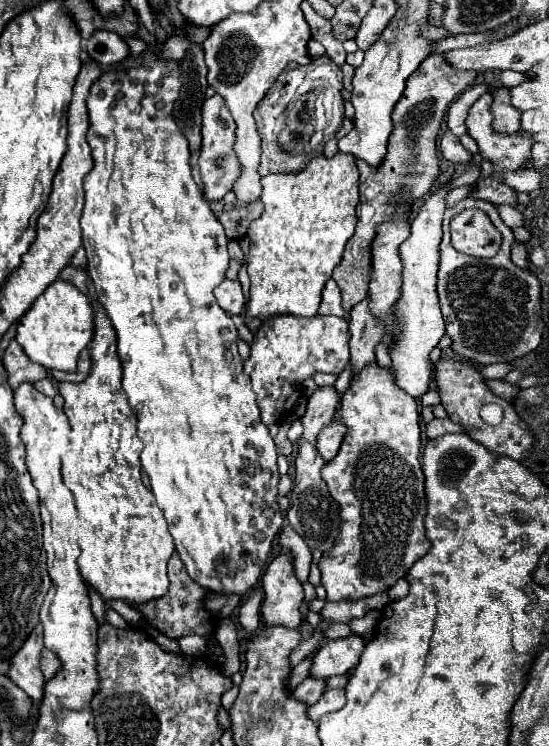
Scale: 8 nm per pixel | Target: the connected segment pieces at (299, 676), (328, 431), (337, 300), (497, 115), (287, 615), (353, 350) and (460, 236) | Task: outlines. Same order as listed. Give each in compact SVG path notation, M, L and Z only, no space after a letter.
M304 659L300 665L292 669L292 677L288 677L288 689L296 689L308 677L310 665L312 665L312 659Z
M334 421L332 425L324 427L320 433L318 433L318 439L316 439L316 449L320 453L320 457L324 461L332 461L342 445L342 439L344 439L346 431L344 431L344 425Z
M330 279L324 287L324 297L320 303L320 311L322 315L336 315L336 317L346 317L344 307L342 307L342 297L340 297L340 287L336 285L334 279Z
M498 87L494 89L494 103L492 103L492 115L494 115L494 123L492 127L498 133L516 133L520 131L520 111L516 107L512 107L510 103L510 91L506 87Z
M286 549L270 563L262 583L264 603L260 613L264 625L284 625L288 629L296 629L302 623L298 607L304 599L304 591L294 575L292 555Z
M360 301L352 307L350 311L350 363L354 365L354 375L362 371L364 365L376 361L374 357L374 347L380 343L380 337L384 335L384 329L380 329L380 321L368 313L368 301Z
M468 209L452 219L452 245L466 255L492 257L500 249L500 231L480 209Z

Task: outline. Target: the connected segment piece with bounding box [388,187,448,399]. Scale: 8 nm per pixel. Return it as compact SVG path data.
M442 187L426 197L422 209L412 219L412 233L400 245L400 259L404 261L402 273L402 295L396 301L396 323L400 325L400 333L396 333L392 345L388 347L392 357L392 369L396 385L406 391L410 397L420 399L430 389L432 379L432 363L430 351L438 345L444 331L444 319L438 305L436 293L436 273L438 273L438 245L442 241L442 215L444 215L444 197L448 191Z

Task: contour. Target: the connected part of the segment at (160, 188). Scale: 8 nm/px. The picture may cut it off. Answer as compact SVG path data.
M158 47L152 53L142 55L128 55L124 61L110 65L108 69L102 69L102 75L94 85L90 87L90 95L86 99L88 115L90 115L90 129L86 133L88 145L92 147L94 167L84 177L84 191L86 191L86 205L82 213L82 239L84 249L88 257L88 275L92 279L92 285L96 289L98 301L108 311L112 325L116 329L118 337L118 355L124 367L124 391L128 393L128 403L132 411L138 417L138 435L144 443L142 449L142 469L150 477L152 493L158 501L158 507L164 511L164 517L170 525L170 535L174 537L176 551L180 553L182 563L188 569L188 575L200 583L202 587L222 593L222 595L248 595L248 591L256 585L256 581L262 575L262 569L266 565L266 559L272 549L272 539L282 529L282 513L278 507L278 467L276 467L276 445L274 439L268 433L268 427L260 421L260 407L256 405L256 395L252 391L252 385L248 381L248 375L244 373L244 361L238 355L238 331L234 321L224 313L224 309L216 303L214 289L226 279L228 271L228 253L226 245L228 239L224 235L224 227L208 207L200 187L192 179L190 169L190 149L188 139L184 133L180 133L180 127L174 119L174 105L176 97L180 97L180 63L178 61L166 61L162 57L162 49Z

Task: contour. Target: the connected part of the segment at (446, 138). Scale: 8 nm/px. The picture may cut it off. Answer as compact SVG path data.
M446 131L442 135L442 139L440 139L440 151L442 151L442 155L448 161L452 161L456 165L468 165L468 163L472 163L472 155L462 147L460 139L452 131Z

